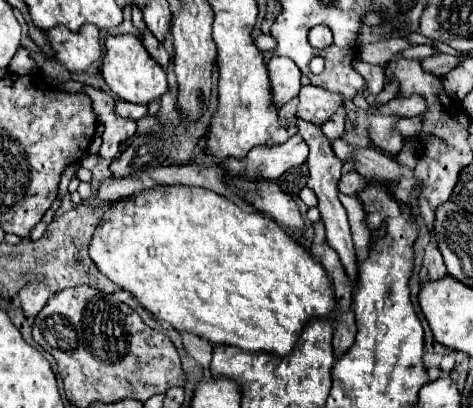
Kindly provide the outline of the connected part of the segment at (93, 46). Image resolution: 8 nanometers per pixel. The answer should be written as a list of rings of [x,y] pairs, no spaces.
[[[83,24],[77,32],[63,26],[55,26],[47,32],[57,60],[71,72],[85,72],[95,60],[101,58],[99,28],[93,24]]]

